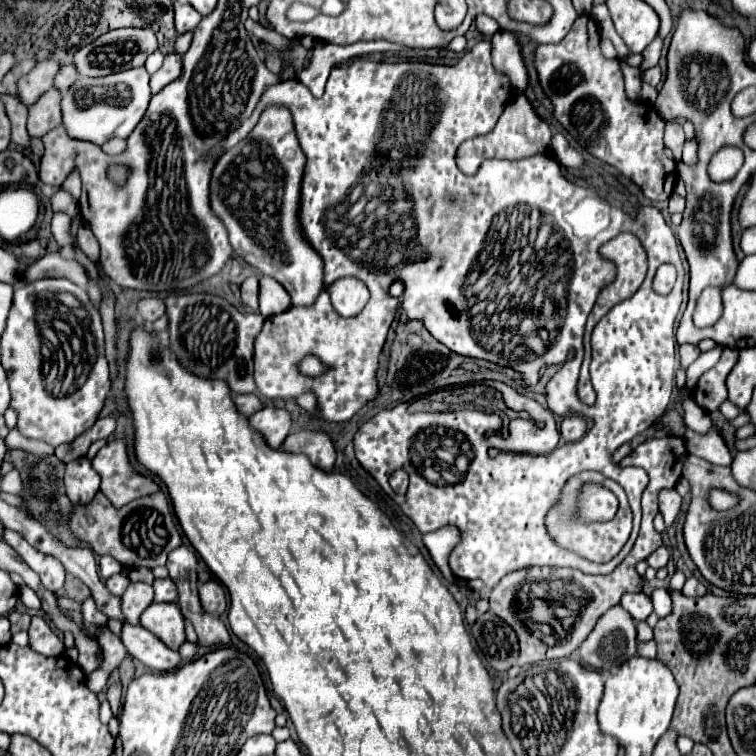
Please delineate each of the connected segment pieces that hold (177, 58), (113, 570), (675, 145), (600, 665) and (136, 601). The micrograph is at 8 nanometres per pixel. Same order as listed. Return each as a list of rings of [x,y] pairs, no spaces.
[[[170,52],[164,56],[164,64],[158,72],[152,74],[150,78],[150,88],[152,88],[152,94],[160,92],[166,84],[170,84],[172,80],[176,80],[182,72],[182,54],[178,52]]]
[[[102,556],[100,562],[98,562],[98,566],[100,566],[100,576],[102,576],[104,580],[108,580],[110,576],[122,572],[122,566],[118,564],[118,560],[114,560],[114,558],[110,558],[110,556]]]
[[[676,120],[666,122],[664,144],[672,150],[672,154],[674,154],[674,158],[676,158],[676,160],[678,160],[678,158],[680,158],[680,154],[682,154],[682,142],[684,142],[684,140],[686,140],[686,138],[684,138],[684,130],[682,130],[680,122],[676,122]]]
[[[612,606],[596,624],[596,628],[588,634],[588,638],[580,646],[580,660],[584,666],[594,670],[608,670],[614,672],[626,658],[636,654],[636,622],[622,610],[622,606]]]
[[[132,582],[126,588],[126,594],[122,594],[122,602],[122,612],[126,614],[126,620],[136,626],[140,624],[140,614],[154,602],[154,590],[150,584]]]

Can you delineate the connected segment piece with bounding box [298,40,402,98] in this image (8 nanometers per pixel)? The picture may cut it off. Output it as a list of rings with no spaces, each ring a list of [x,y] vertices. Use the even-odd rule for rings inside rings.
[[[316,42],[312,48],[312,58],[310,64],[298,74],[298,80],[302,84],[306,84],[310,88],[310,92],[318,98],[324,94],[324,86],[328,80],[330,70],[340,64],[346,62],[348,58],[356,58],[356,56],[366,56],[372,52],[398,52],[402,50],[402,46],[392,46],[390,42],[356,42],[350,46],[336,46],[336,44],[326,44],[326,42]]]

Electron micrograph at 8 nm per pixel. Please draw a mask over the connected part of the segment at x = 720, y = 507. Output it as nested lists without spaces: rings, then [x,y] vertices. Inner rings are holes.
[[[712,488],[708,492],[708,504],[712,510],[716,512],[726,512],[726,510],[732,510],[734,506],[738,506],[740,498],[732,492],[726,492],[726,490],[720,490],[720,488]]]

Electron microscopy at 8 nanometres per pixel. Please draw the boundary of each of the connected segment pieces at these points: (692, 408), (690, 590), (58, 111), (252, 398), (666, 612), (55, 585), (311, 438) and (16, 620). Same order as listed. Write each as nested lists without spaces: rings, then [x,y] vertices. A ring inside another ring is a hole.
[[[686,396],[682,408],[684,408],[684,422],[686,422],[688,428],[692,428],[694,432],[700,432],[700,434],[704,434],[704,432],[710,430],[712,420],[710,420],[708,412],[700,410],[700,406],[690,396]]]
[[[688,578],[686,580],[686,584],[684,584],[684,588],[682,588],[682,594],[684,596],[688,596],[688,598],[700,598],[700,596],[704,596],[708,590],[706,590],[706,586],[704,586],[704,582],[702,580],[698,580],[698,578]]]
[[[50,88],[42,98],[38,98],[28,110],[28,134],[34,138],[42,138],[48,130],[62,124],[62,92],[58,88]]]
[[[240,394],[240,396],[234,396],[234,402],[236,402],[238,410],[242,414],[246,414],[246,416],[252,416],[254,412],[258,412],[258,410],[264,408],[264,404],[258,398],[258,394]]]
[[[656,588],[652,592],[652,604],[654,604],[654,612],[660,618],[666,618],[672,614],[672,596],[666,588]]]
[[[4,530],[2,538],[6,540],[8,546],[12,546],[20,558],[40,576],[42,584],[46,590],[56,592],[58,588],[64,586],[64,578],[66,578],[66,570],[62,566],[62,562],[58,562],[54,556],[50,554],[42,554],[34,548],[30,548],[30,544],[14,530]]]
[[[302,430],[302,432],[290,434],[286,438],[286,442],[282,444],[282,448],[286,452],[308,454],[310,462],[314,462],[314,466],[318,466],[326,472],[330,472],[336,462],[334,444],[328,438],[328,434],[322,430]]]
[[[10,612],[10,632],[16,634],[16,632],[22,632],[22,630],[28,630],[30,626],[30,616],[28,614],[20,614],[20,612]]]

